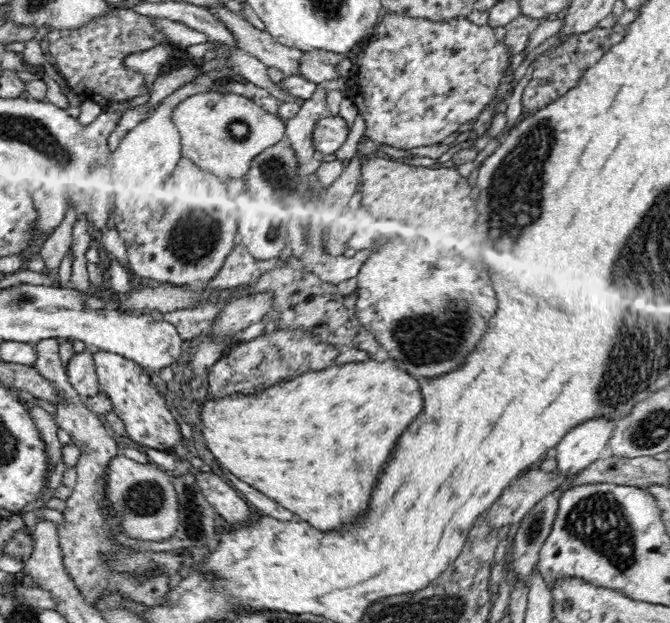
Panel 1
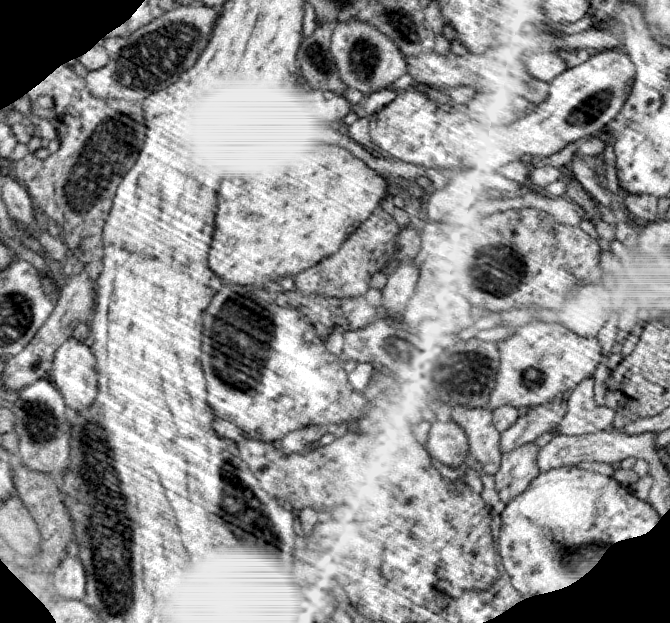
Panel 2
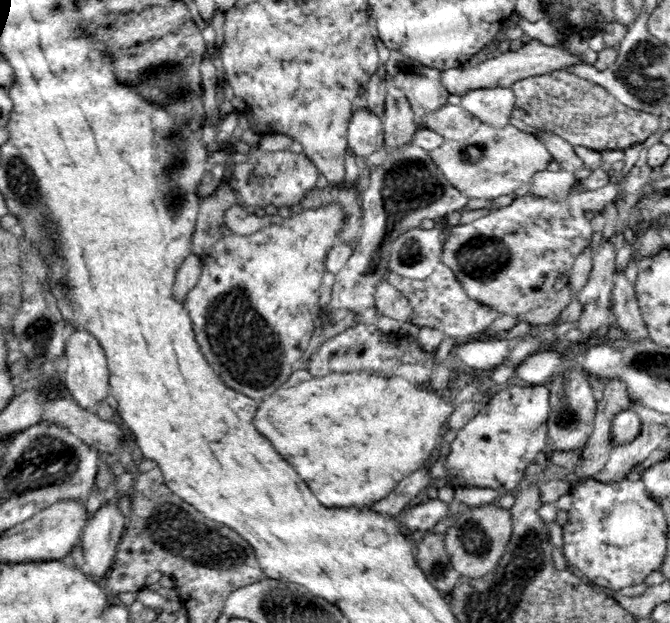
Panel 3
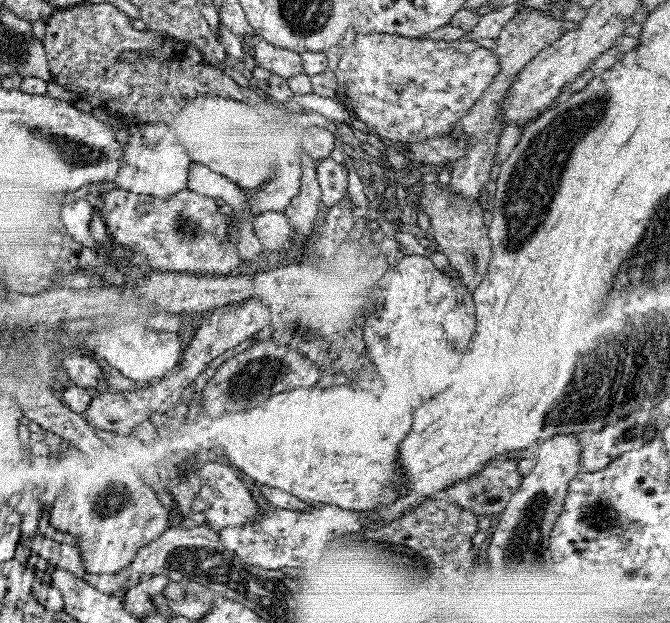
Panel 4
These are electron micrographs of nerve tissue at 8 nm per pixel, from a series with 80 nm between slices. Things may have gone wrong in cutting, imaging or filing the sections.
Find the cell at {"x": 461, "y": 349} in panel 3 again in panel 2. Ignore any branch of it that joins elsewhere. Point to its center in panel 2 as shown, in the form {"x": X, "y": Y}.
{"x": 584, "y": 97}

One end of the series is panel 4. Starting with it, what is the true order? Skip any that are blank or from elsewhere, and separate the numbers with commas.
4, 1, 2, 3

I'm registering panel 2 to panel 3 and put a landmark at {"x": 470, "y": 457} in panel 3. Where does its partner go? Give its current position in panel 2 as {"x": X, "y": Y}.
{"x": 390, "y": 132}

